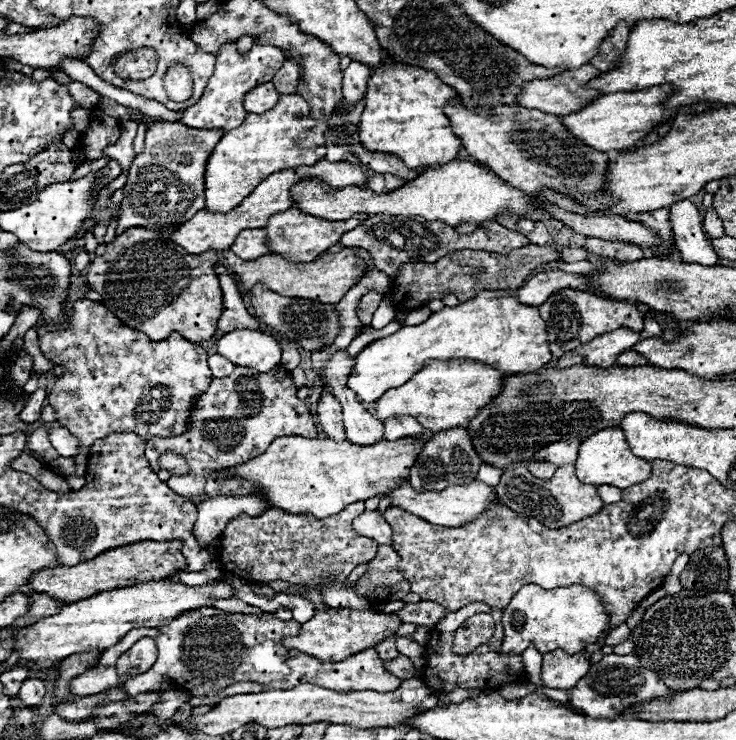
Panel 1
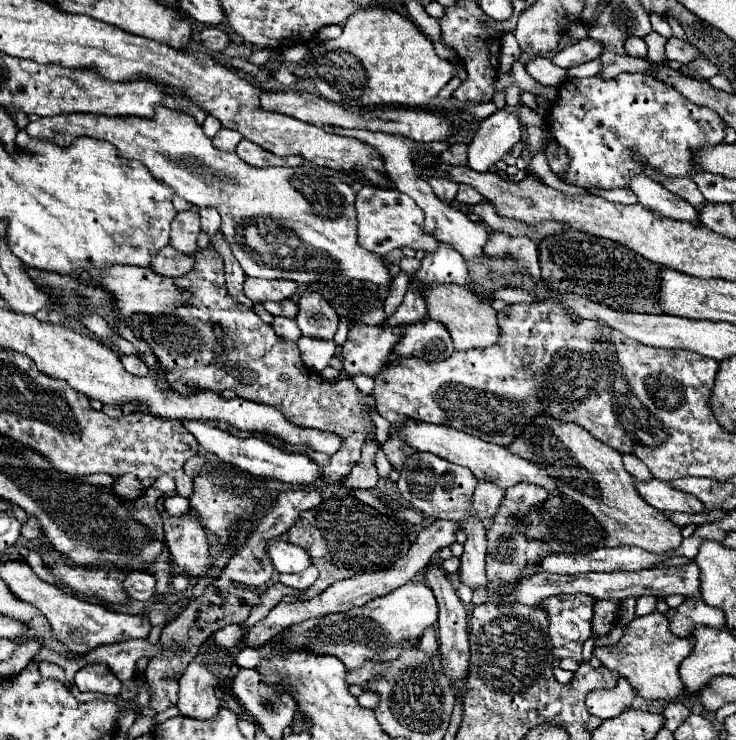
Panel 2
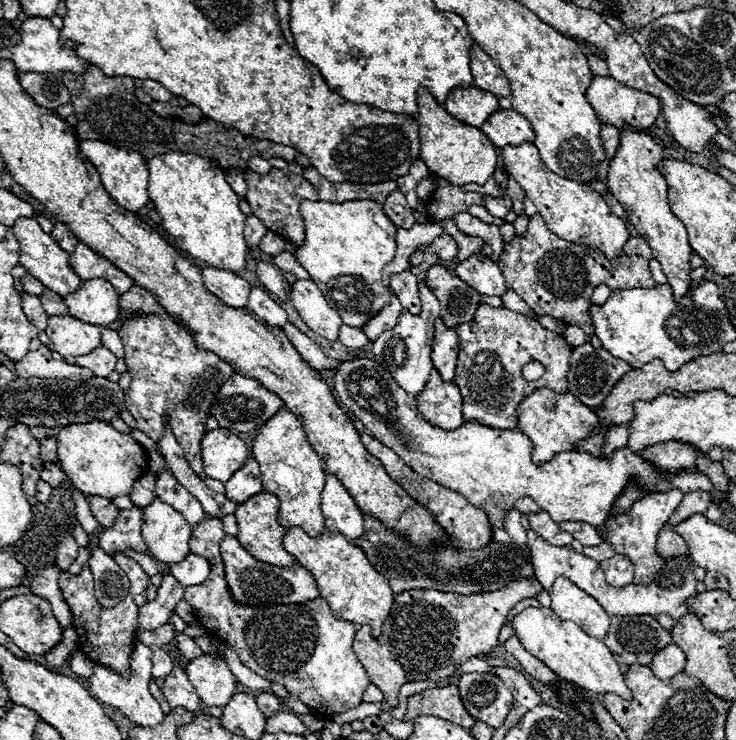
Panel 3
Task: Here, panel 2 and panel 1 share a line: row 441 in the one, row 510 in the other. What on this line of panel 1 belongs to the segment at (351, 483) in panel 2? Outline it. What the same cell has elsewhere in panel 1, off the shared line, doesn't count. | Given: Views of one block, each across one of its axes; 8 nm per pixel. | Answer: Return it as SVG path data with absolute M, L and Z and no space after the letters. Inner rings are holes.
M366 510L362 516L354 520L354 528L362 536L374 538L378 544L392 544L392 528L390 524L376 512L376 510Z

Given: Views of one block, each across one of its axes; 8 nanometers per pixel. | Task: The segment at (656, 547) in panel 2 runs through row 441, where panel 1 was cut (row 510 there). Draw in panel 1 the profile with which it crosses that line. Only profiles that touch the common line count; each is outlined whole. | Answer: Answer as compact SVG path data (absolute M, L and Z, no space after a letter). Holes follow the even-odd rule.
M574 464L560 466L550 480L540 480L540 478L532 476L526 466L514 468L514 470L504 470L500 484L494 490L496 490L498 498L506 506L510 506L514 512L536 518L548 528L568 526L572 522L578 522L586 516L600 512L600 508L604 506L604 502L596 496L596 488L592 488L590 484L580 484L580 480L576 480Z

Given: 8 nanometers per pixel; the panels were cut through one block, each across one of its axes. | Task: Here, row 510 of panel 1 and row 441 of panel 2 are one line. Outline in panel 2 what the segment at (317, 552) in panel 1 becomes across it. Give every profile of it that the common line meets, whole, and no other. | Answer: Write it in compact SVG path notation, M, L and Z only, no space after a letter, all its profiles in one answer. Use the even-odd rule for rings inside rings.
M214 248L198 250L192 270L186 276L176 278L174 284L180 290L190 292L188 302L168 314L164 312L152 316L148 324L140 324L138 328L138 338L152 348L160 368L168 372L168 384L184 396L196 390L220 392L230 388L244 400L280 408L280 412L284 412L284 416L300 428L316 428L340 436L340 452L332 456L312 452L312 448L292 448L292 444L280 444L280 440L268 440L268 444L312 456L312 460L324 468L324 482L342 482L352 464L360 458L360 448L368 432L374 428L370 418L370 410L376 408L374 398L362 394L348 378L328 382L322 380L318 372L308 370L302 364L300 350L294 342L278 338L270 324L264 324L250 308L242 306L228 294L224 286L224 262ZM212 324L220 324L220 328L228 332L228 348L224 348L224 344L216 344Z

